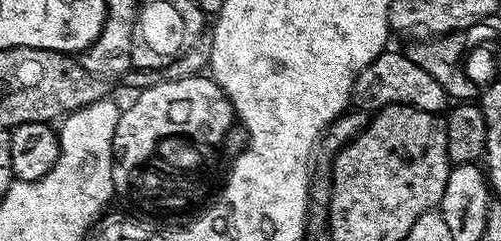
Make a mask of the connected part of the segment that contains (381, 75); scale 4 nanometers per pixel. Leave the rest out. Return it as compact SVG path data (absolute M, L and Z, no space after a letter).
M386 51L369 64L353 85L352 104L366 111L386 109L388 105L414 105L428 113L444 114L450 108L451 99L439 87L435 75L427 75L419 63L415 63L404 52Z

